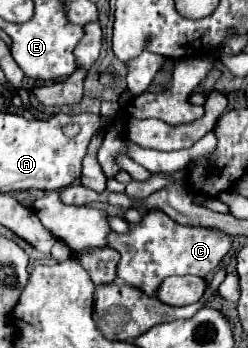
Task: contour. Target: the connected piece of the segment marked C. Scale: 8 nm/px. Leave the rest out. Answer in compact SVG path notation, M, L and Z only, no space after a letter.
M158 210L142 214L142 220L138 224L130 224L130 230L126 234L112 232L108 236L108 242L114 250L120 252L116 276L148 296L154 296L160 282L174 274L192 274L206 278L232 248L232 236L226 232L202 226L184 226Z

